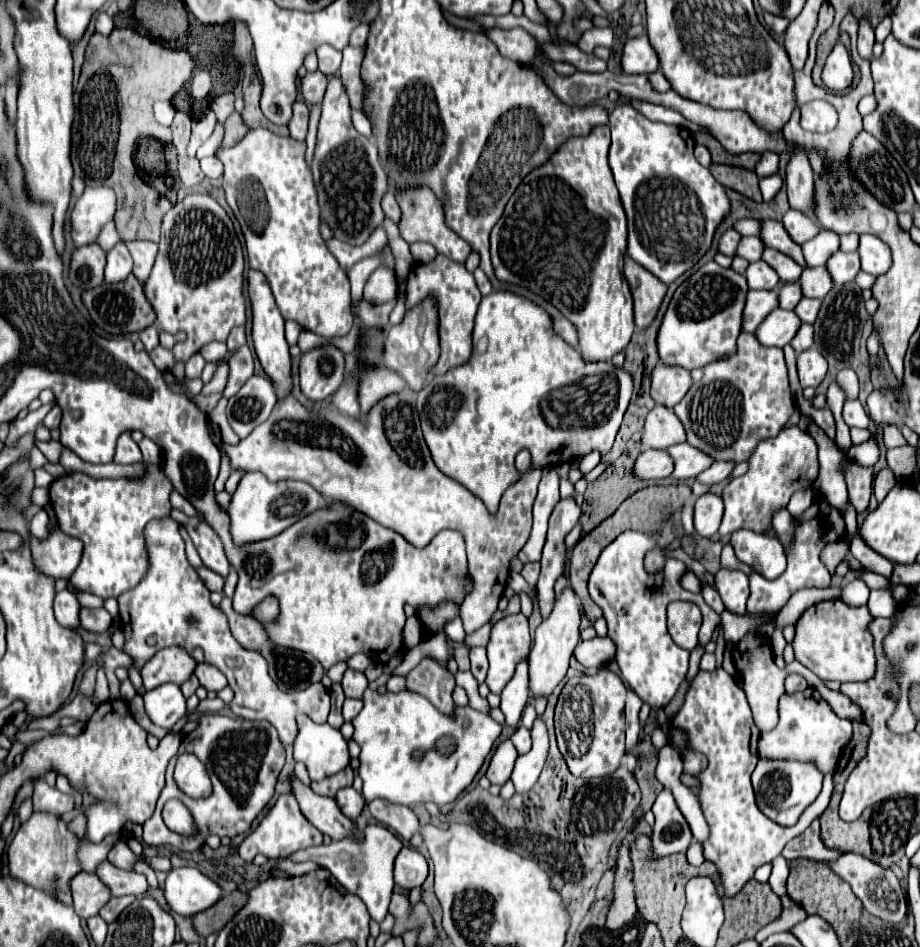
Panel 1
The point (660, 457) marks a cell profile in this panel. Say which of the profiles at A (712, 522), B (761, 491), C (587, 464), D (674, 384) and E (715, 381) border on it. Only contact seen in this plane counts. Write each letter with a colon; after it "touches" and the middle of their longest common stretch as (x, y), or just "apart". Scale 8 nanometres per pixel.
A: apart
B: apart
C: apart
D: apart
E: apart

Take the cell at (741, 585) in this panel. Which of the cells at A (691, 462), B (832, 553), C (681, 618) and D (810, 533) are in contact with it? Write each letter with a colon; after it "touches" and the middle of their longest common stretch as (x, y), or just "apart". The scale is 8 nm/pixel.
A: apart
B: apart
C: apart
D: touches (749, 593)

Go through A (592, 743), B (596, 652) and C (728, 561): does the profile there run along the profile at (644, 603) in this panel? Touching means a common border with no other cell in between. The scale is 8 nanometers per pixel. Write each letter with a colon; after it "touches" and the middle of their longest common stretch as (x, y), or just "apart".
A: touches (624, 682)
B: touches (615, 644)
C: apart

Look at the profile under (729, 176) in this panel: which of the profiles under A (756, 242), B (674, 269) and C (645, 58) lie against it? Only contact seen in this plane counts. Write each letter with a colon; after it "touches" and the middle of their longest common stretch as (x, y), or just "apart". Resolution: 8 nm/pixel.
A: apart
B: touches (716, 179)
C: apart

